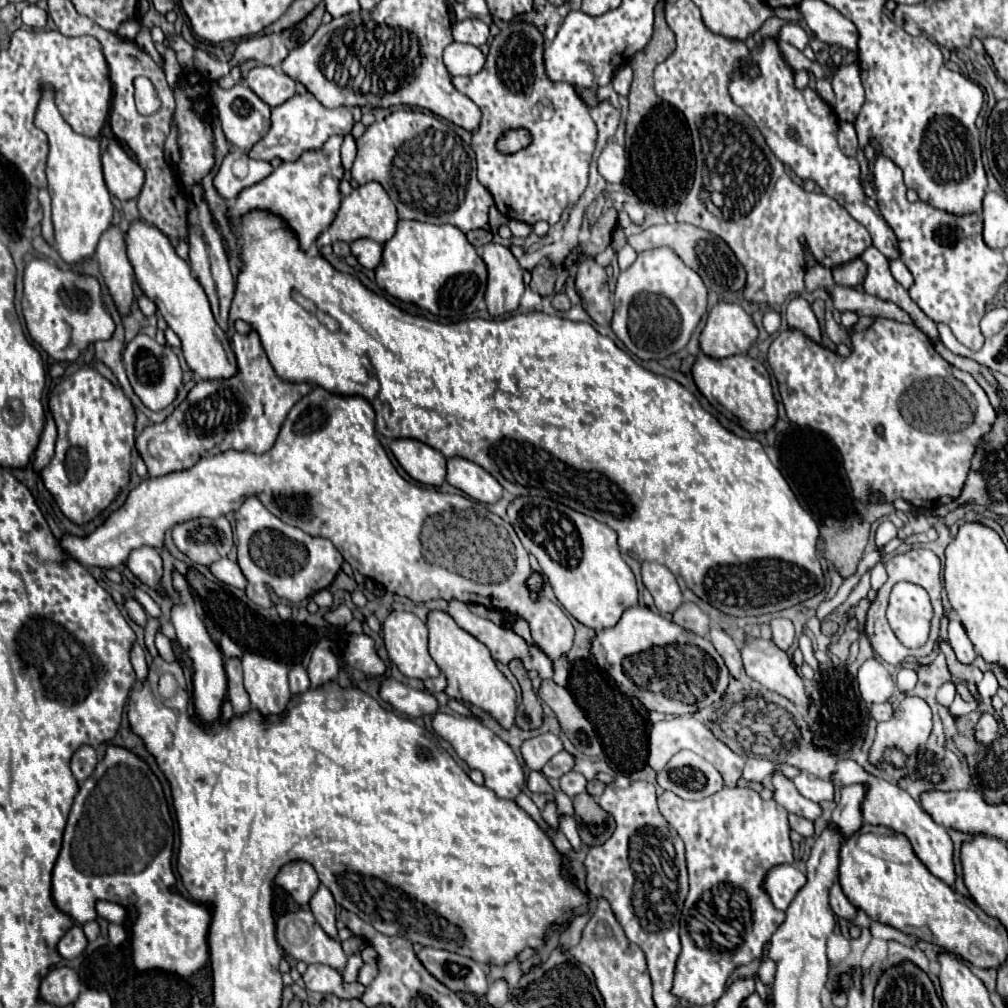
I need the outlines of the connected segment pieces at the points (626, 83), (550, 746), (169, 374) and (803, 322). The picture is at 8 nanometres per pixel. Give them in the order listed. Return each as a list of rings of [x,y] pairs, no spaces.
[[[622,65],[616,73],[614,73],[614,79],[612,79],[612,85],[614,85],[614,91],[618,95],[628,95],[630,91],[630,83],[632,83],[632,69],[628,65]]]
[[[544,733],[544,735],[532,737],[532,739],[522,743],[522,757],[530,769],[540,771],[544,767],[544,763],[552,755],[560,753],[562,749],[564,749],[564,745],[562,745],[562,739],[558,735]]]
[[[138,333],[126,345],[126,349],[122,353],[122,361],[124,361],[124,367],[126,367],[134,393],[142,399],[142,403],[148,409],[160,411],[176,399],[178,387],[182,385],[182,369],[180,369],[178,357],[170,345],[160,345],[160,343],[156,343],[156,339]]]
[[[796,297],[790,301],[786,311],[786,319],[792,329],[800,329],[812,341],[820,343],[820,325],[818,325],[818,319],[816,319],[811,305],[805,299]]]

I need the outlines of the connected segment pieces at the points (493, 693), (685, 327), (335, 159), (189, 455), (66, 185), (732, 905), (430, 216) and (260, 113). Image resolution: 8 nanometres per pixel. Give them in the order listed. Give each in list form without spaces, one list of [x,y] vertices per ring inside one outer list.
[[[444,611],[430,613],[426,625],[430,631],[430,655],[448,681],[444,693],[452,699],[472,703],[474,707],[492,715],[504,729],[510,729],[516,717],[516,691],[504,673],[496,667],[488,647],[470,633],[462,631]]]
[[[670,247],[638,253],[638,259],[620,273],[614,291],[612,329],[628,351],[640,359],[664,359],[684,349],[708,307],[708,291],[700,275],[684,265]]]
[[[334,135],[330,137],[320,149],[302,153],[296,161],[282,161],[278,169],[274,169],[266,179],[260,183],[254,183],[246,187],[238,199],[236,205],[228,211],[230,217],[240,217],[252,209],[266,209],[276,215],[280,215],[290,229],[300,239],[300,247],[304,251],[314,243],[314,239],[330,227],[334,221],[334,215],[340,207],[340,181],[344,177],[344,167],[340,161],[340,145],[342,137]]]
[[[256,331],[250,335],[234,333],[232,347],[240,367],[232,379],[196,383],[186,401],[164,423],[148,425],[136,437],[136,451],[146,463],[150,477],[188,469],[196,463],[196,455],[216,455],[228,449],[252,453],[270,451],[292,405],[312,389],[308,383],[282,381],[274,373]]]
[[[52,91],[42,93],[40,107],[36,111],[36,127],[48,135],[48,193],[52,195],[52,223],[56,237],[56,251],[66,263],[80,263],[94,255],[100,235],[110,227],[114,205],[102,177],[100,163],[100,139],[84,139],[76,135],[54,105]]]
[[[748,787],[720,789],[700,801],[684,801],[678,795],[664,791],[658,797],[658,807],[664,819],[676,829],[686,845],[686,865],[690,879],[690,893],[684,901],[680,917],[682,953],[676,961],[674,983],[670,991],[682,1001],[694,1005],[710,1005],[722,997],[728,975],[738,965],[746,965],[758,959],[762,955],[764,943],[770,941],[776,927],[784,921],[784,911],[776,911],[776,907],[772,907],[772,901],[760,887],[760,879],[764,879],[764,871],[770,867],[794,861],[788,835],[788,811],[774,799],[764,801],[760,793]]]
[[[398,109],[382,121],[372,123],[356,143],[358,155],[352,165],[352,177],[360,185],[368,181],[378,181],[394,201],[398,219],[416,219],[426,223],[446,223],[448,219],[448,223],[454,223],[464,233],[488,225],[488,209],[492,205],[492,195],[476,179],[476,157],[472,147],[466,145],[446,121],[430,113]]]
[[[248,85],[222,91],[214,103],[226,139],[238,149],[250,151],[268,133],[270,107]]]

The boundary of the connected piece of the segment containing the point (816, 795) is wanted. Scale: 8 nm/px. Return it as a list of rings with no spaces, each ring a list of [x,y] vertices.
[[[802,773],[802,775],[794,777],[792,781],[798,787],[798,791],[810,801],[822,803],[822,801],[832,801],[834,799],[834,785],[826,779],[820,779],[812,773]]]

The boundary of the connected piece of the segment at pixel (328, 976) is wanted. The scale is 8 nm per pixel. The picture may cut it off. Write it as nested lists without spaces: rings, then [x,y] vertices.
[[[314,963],[314,965],[308,965],[308,971],[304,973],[304,983],[306,983],[306,989],[310,991],[318,991],[318,993],[334,993],[334,995],[340,995],[340,997],[362,997],[364,991],[366,991],[366,985],[362,983],[352,983],[352,985],[342,985],[342,977],[336,969],[328,967],[328,965],[320,965],[320,963]]]

